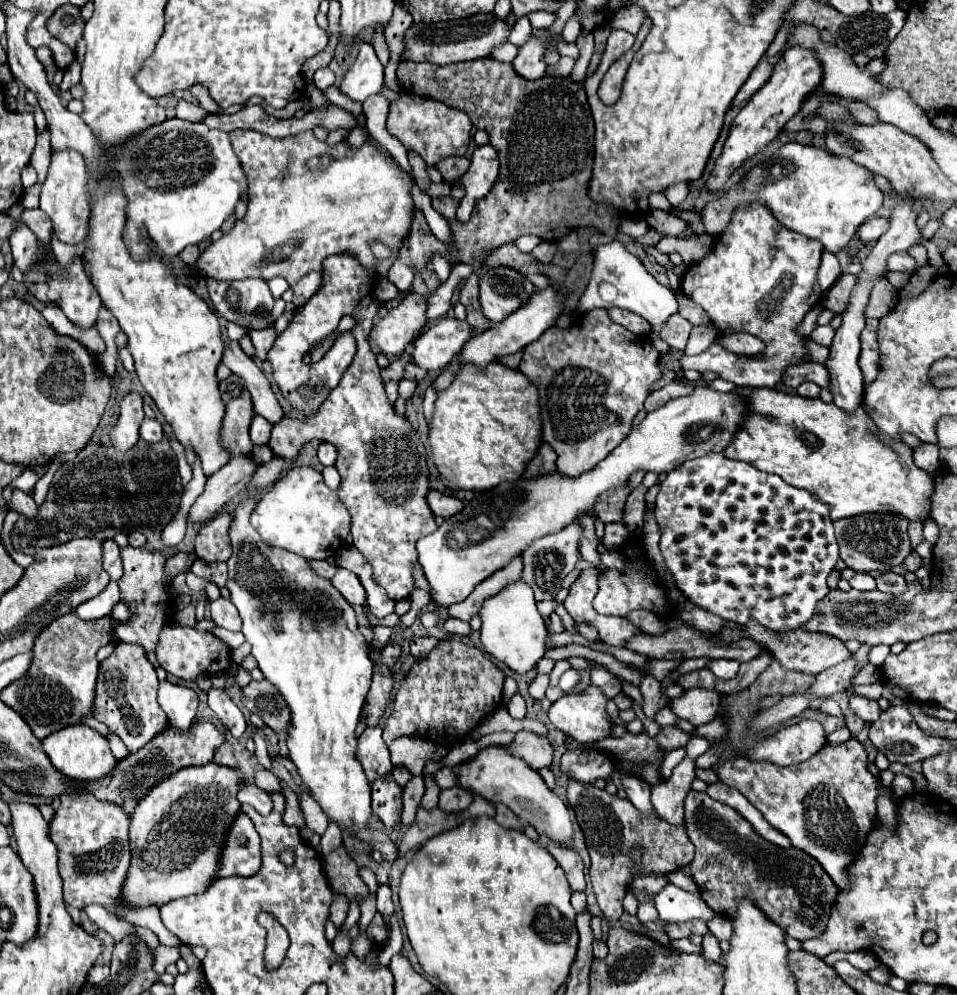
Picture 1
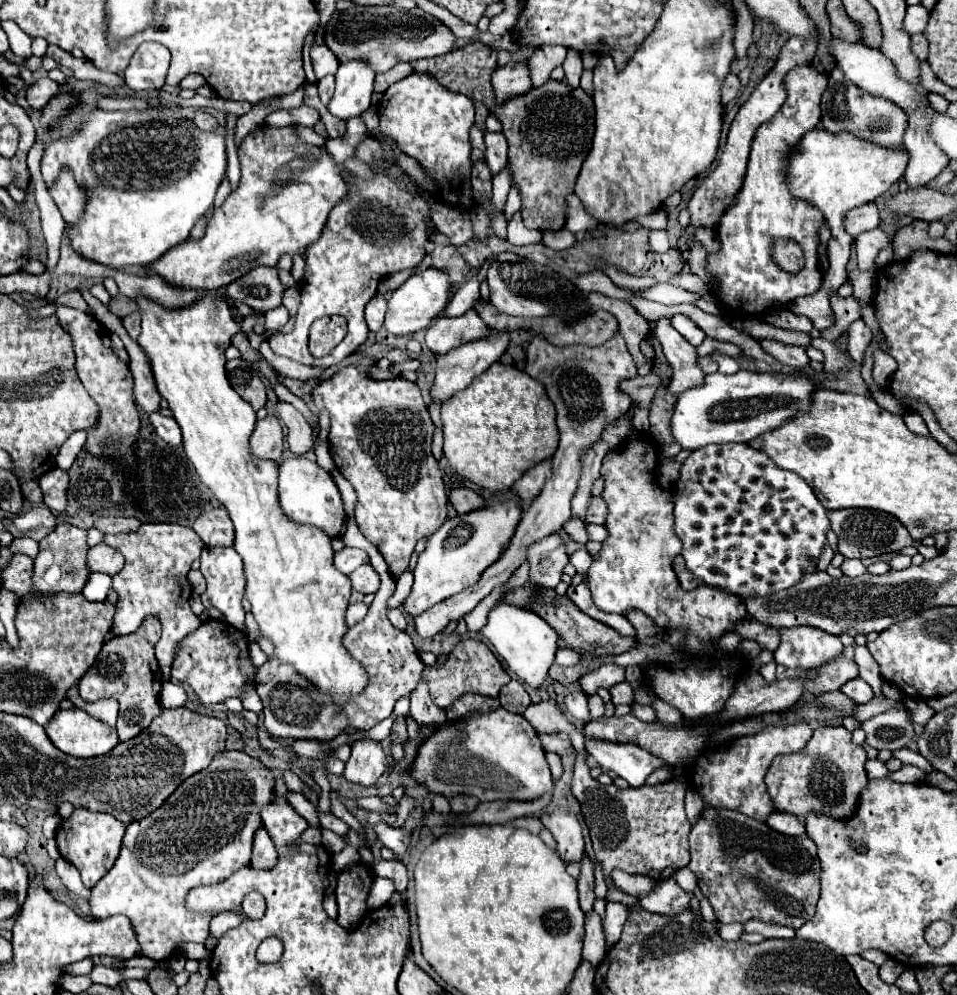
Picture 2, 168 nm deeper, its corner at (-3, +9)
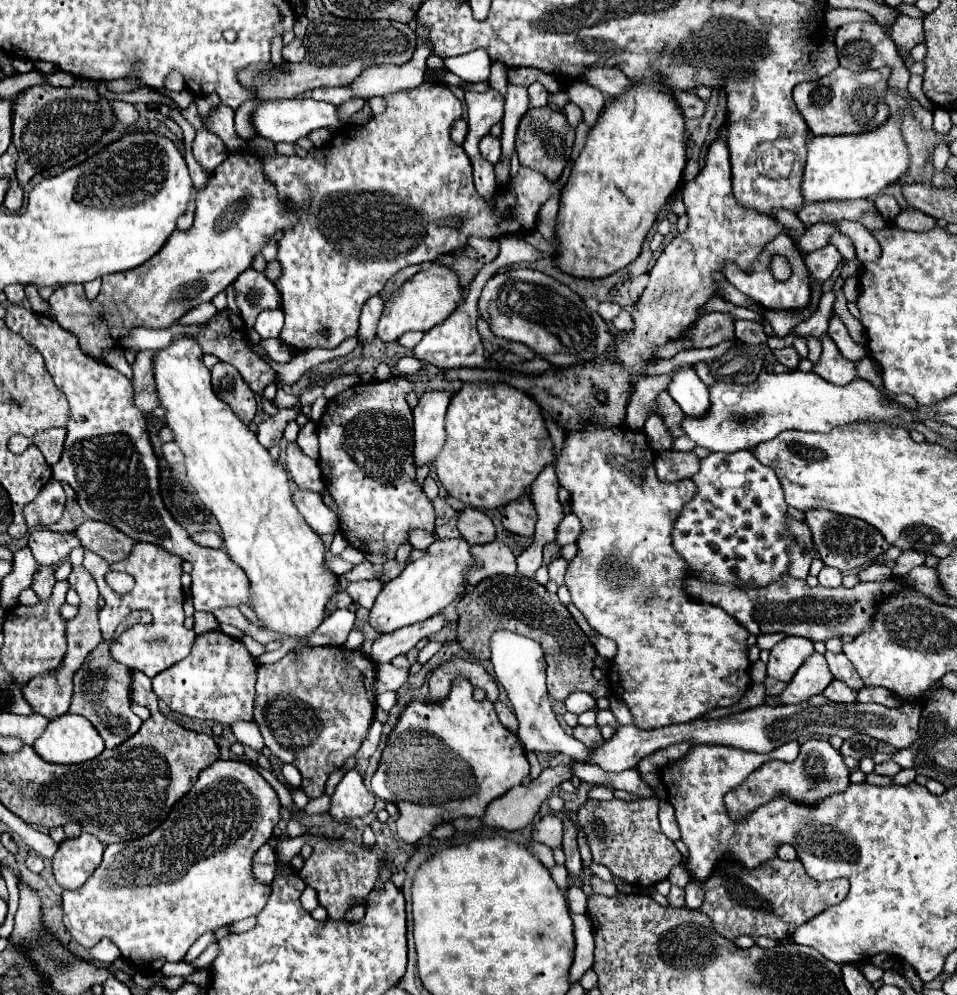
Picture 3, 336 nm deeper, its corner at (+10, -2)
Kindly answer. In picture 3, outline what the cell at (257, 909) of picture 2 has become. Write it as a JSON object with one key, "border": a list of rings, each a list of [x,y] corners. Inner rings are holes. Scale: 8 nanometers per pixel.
{"border":[[[239,760],[213,762],[153,832],[139,840],[109,844],[101,866],[85,886],[77,892],[63,892],[65,928],[85,948],[91,948],[103,936],[111,938],[123,958],[143,972],[159,972],[165,962],[183,960],[201,934],[261,912],[265,896],[269,896],[269,884],[257,884],[253,880],[251,858],[273,836],[277,820],[279,798],[255,768]]]}

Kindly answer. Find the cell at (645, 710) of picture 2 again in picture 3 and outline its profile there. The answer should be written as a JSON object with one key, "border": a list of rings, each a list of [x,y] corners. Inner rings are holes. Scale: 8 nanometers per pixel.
{"border":[[[599,710],[599,712],[597,712],[597,722],[599,722],[599,728],[605,726],[605,724],[611,726],[611,728],[615,728],[615,730],[619,728],[619,722],[617,722],[617,718],[613,716],[611,710]]]}

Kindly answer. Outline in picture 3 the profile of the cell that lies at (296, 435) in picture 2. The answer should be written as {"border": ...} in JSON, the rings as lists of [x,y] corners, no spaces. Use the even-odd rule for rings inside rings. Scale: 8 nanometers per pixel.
{"border":[[[287,442],[285,466],[287,466],[287,472],[291,474],[293,482],[299,488],[313,488],[313,492],[319,492],[319,494],[325,490],[323,476],[321,476],[317,460],[305,456],[301,452],[301,448],[297,446],[297,442]]]}

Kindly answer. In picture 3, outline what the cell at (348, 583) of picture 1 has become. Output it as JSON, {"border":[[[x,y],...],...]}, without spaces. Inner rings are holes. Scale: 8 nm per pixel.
{"border":[[[377,580],[353,582],[353,584],[347,584],[345,592],[351,596],[353,602],[359,602],[363,608],[371,608],[377,594],[381,592],[381,582],[377,582]]]}

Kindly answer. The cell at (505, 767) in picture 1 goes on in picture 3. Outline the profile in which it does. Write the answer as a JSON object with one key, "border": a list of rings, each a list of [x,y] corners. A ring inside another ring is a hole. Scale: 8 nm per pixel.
{"border":[[[457,678],[447,700],[441,704],[421,704],[413,700],[407,706],[397,726],[389,734],[389,744],[383,750],[381,764],[371,778],[371,792],[377,798],[397,804],[401,812],[397,820],[397,836],[407,844],[415,844],[435,826],[451,822],[457,816],[483,816],[489,802],[519,786],[527,774],[529,762],[517,734],[499,722],[493,702],[475,702],[473,686],[465,678]]]}

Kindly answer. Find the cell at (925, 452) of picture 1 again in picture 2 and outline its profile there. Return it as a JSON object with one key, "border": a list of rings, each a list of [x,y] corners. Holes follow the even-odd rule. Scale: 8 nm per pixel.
{"border":[[[906,411],[906,413],[904,413],[904,421],[906,421],[906,425],[908,425],[910,431],[914,431],[914,433],[918,433],[918,435],[924,435],[924,437],[930,435],[924,419],[922,419],[916,411]]]}

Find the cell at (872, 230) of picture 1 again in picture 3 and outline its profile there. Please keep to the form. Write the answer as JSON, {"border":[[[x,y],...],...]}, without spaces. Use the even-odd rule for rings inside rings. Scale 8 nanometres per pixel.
{"border":[[[813,224],[805,230],[805,236],[801,236],[801,240],[797,242],[799,250],[803,252],[813,252],[819,250],[823,246],[829,244],[829,238],[833,236],[833,232],[837,232],[839,228],[835,224]]]}

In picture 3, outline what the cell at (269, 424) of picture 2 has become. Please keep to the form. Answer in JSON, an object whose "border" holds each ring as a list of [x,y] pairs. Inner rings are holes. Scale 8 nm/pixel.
{"border":[[[281,408],[277,416],[265,420],[259,424],[257,428],[257,440],[263,448],[271,448],[271,446],[277,446],[283,438],[283,430],[285,430],[285,424],[289,420],[295,420],[297,416],[297,410],[295,408]]]}

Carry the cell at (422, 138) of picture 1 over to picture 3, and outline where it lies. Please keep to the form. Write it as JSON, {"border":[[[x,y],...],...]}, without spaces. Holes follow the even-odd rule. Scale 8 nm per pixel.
{"border":[[[423,82],[417,88],[409,88],[409,90],[399,90],[393,94],[387,94],[387,110],[379,116],[373,116],[367,124],[363,126],[343,126],[337,130],[337,134],[333,136],[333,140],[323,146],[323,152],[327,156],[325,164],[319,164],[315,160],[315,150],[311,150],[305,158],[299,156],[281,156],[281,154],[273,154],[265,158],[265,174],[277,184],[277,192],[281,194],[281,198],[285,198],[289,204],[293,204],[293,208],[299,214],[299,224],[297,228],[289,230],[283,234],[283,238],[279,240],[279,254],[277,260],[281,262],[283,274],[277,280],[277,290],[281,294],[281,310],[285,312],[285,326],[281,330],[279,340],[287,346],[291,346],[295,352],[303,352],[303,350],[311,350],[311,348],[337,348],[343,340],[351,338],[357,334],[359,330],[359,314],[363,304],[367,302],[367,298],[377,296],[385,282],[397,274],[399,270],[403,270],[405,266],[413,266],[413,264],[423,264],[423,262],[435,262],[441,254],[451,254],[455,250],[463,250],[467,244],[469,236],[481,236],[481,238],[499,238],[503,234],[521,234],[521,232],[529,232],[535,226],[537,220],[537,212],[539,208],[545,204],[545,200],[559,192],[559,182],[549,184],[549,180],[545,180],[545,176],[541,176],[539,172],[529,172],[527,168],[519,168],[517,176],[515,176],[515,184],[511,188],[503,188],[499,190],[499,194],[495,196],[495,200],[491,204],[487,204],[475,190],[473,186],[473,176],[471,176],[471,162],[465,154],[465,150],[461,146],[457,146],[449,132],[451,126],[461,118],[461,102],[453,96],[453,92],[449,92],[447,88],[439,86],[439,84],[427,84]],[[439,218],[459,218],[461,226],[459,228],[439,228],[435,222]],[[509,218],[513,220],[513,226],[509,226]],[[321,330],[327,330],[329,336],[323,336]]]}

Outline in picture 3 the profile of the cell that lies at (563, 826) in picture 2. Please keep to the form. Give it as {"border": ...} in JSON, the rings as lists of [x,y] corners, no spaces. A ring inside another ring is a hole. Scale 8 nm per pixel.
{"border":[[[553,814],[543,816],[535,824],[531,836],[533,836],[535,842],[541,842],[541,844],[545,844],[545,846],[555,850],[555,848],[561,846],[561,840],[563,840],[563,822]]]}

